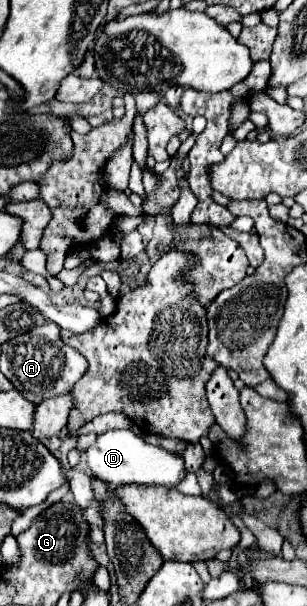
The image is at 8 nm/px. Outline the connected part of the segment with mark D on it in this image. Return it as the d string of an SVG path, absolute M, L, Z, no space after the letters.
M110 430L98 436L98 440L86 448L86 462L92 470L94 478L118 486L118 484L162 484L162 486L176 486L184 480L184 460L174 454L166 452L158 446L152 446L138 438L132 430Z

